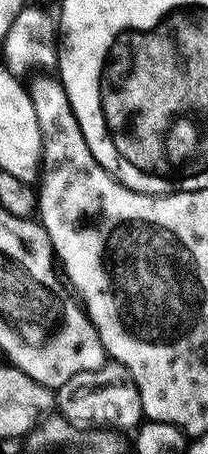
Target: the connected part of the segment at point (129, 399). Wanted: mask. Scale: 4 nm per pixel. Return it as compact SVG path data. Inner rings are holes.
M109 361L97 370L78 372L55 391L54 402L67 422L81 428L115 428L120 432L139 427L144 413L138 388L124 366Z

